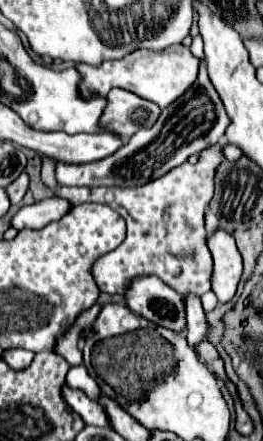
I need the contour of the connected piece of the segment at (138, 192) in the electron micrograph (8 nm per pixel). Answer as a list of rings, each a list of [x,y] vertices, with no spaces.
[[[215,143],[199,153],[197,163],[183,163],[171,169],[159,179],[153,179],[141,187],[59,187],[63,199],[73,205],[81,203],[105,203],[127,221],[125,241],[109,255],[103,255],[93,275],[101,291],[109,295],[125,295],[131,279],[141,275],[155,275],[179,295],[195,295],[211,291],[213,259],[205,243],[205,209],[213,199],[215,171],[223,161],[223,147]]]

